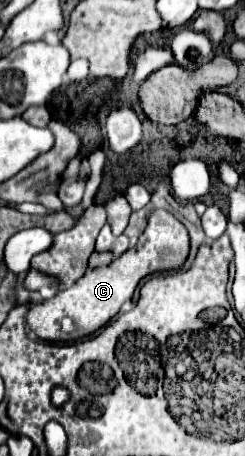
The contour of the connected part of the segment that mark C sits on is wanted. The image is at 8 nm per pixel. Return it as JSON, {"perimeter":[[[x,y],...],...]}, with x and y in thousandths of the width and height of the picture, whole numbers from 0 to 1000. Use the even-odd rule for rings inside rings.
{"perimeter":[[[629,461],[604,482],[596,504],[580,509],[580,518],[547,544],[531,544],[498,561],[465,566],[441,583],[400,583],[384,592],[351,592],[351,601],[327,614],[310,614],[278,632],[253,632],[204,658],[122,671],[122,680],[106,689],[114,719],[163,746],[188,746],[188,750],[261,750],[261,746],[318,746],[318,741],[367,737],[392,724],[408,724],[449,697],[465,697],[482,689],[490,671],[539,654],[563,618],[588,605],[645,596],[645,592],[727,588],[759,570],[767,548],[776,548],[776,522],[767,522],[751,491],[678,461]],[[269,693],[286,693],[310,711],[310,724],[286,732],[245,724],[245,706]]]}

